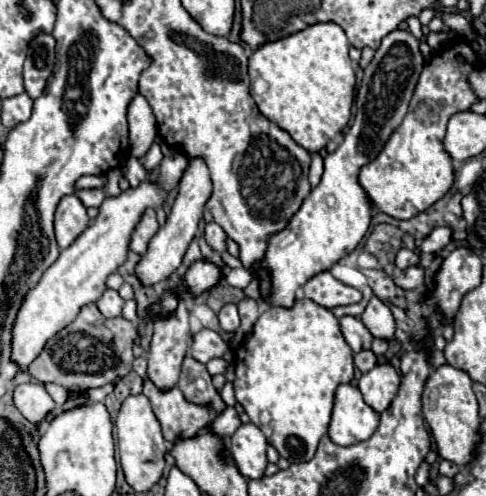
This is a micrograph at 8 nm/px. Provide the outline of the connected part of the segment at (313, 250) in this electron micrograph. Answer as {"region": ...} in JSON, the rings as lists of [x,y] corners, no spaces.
{"region":[[[396,28],[382,40],[372,62],[364,68],[364,78],[356,92],[358,112],[342,144],[336,148],[336,152],[324,158],[324,174],[320,184],[302,202],[290,224],[270,238],[266,258],[262,262],[262,266],[272,270],[270,304],[290,308],[294,304],[296,290],[304,286],[310,276],[330,270],[332,264],[350,254],[370,228],[372,204],[366,190],[358,182],[358,172],[382,152],[390,134],[402,124],[408,112],[410,98],[424,68],[424,58],[418,46],[420,42],[410,30]]]}

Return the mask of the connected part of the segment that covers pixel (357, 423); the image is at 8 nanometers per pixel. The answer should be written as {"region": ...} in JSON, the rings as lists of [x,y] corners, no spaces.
{"region":[[[340,384],[334,398],[328,436],[338,446],[352,446],[368,440],[378,428],[378,414],[362,400],[352,384]]]}

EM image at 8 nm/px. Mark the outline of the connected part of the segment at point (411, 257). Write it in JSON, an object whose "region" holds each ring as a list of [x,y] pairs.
{"region":[[[402,248],[402,250],[396,254],[396,266],[398,266],[398,268],[404,270],[404,268],[414,266],[414,264],[418,264],[418,254],[416,254],[416,252]]]}

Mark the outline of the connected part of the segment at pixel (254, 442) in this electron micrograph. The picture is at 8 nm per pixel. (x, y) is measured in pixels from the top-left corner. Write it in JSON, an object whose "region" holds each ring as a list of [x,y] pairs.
{"region":[[[248,422],[246,426],[240,426],[230,438],[234,464],[240,470],[240,474],[248,480],[258,480],[264,476],[264,470],[268,464],[266,448],[268,448],[266,436],[258,426],[252,426],[252,422]]]}

